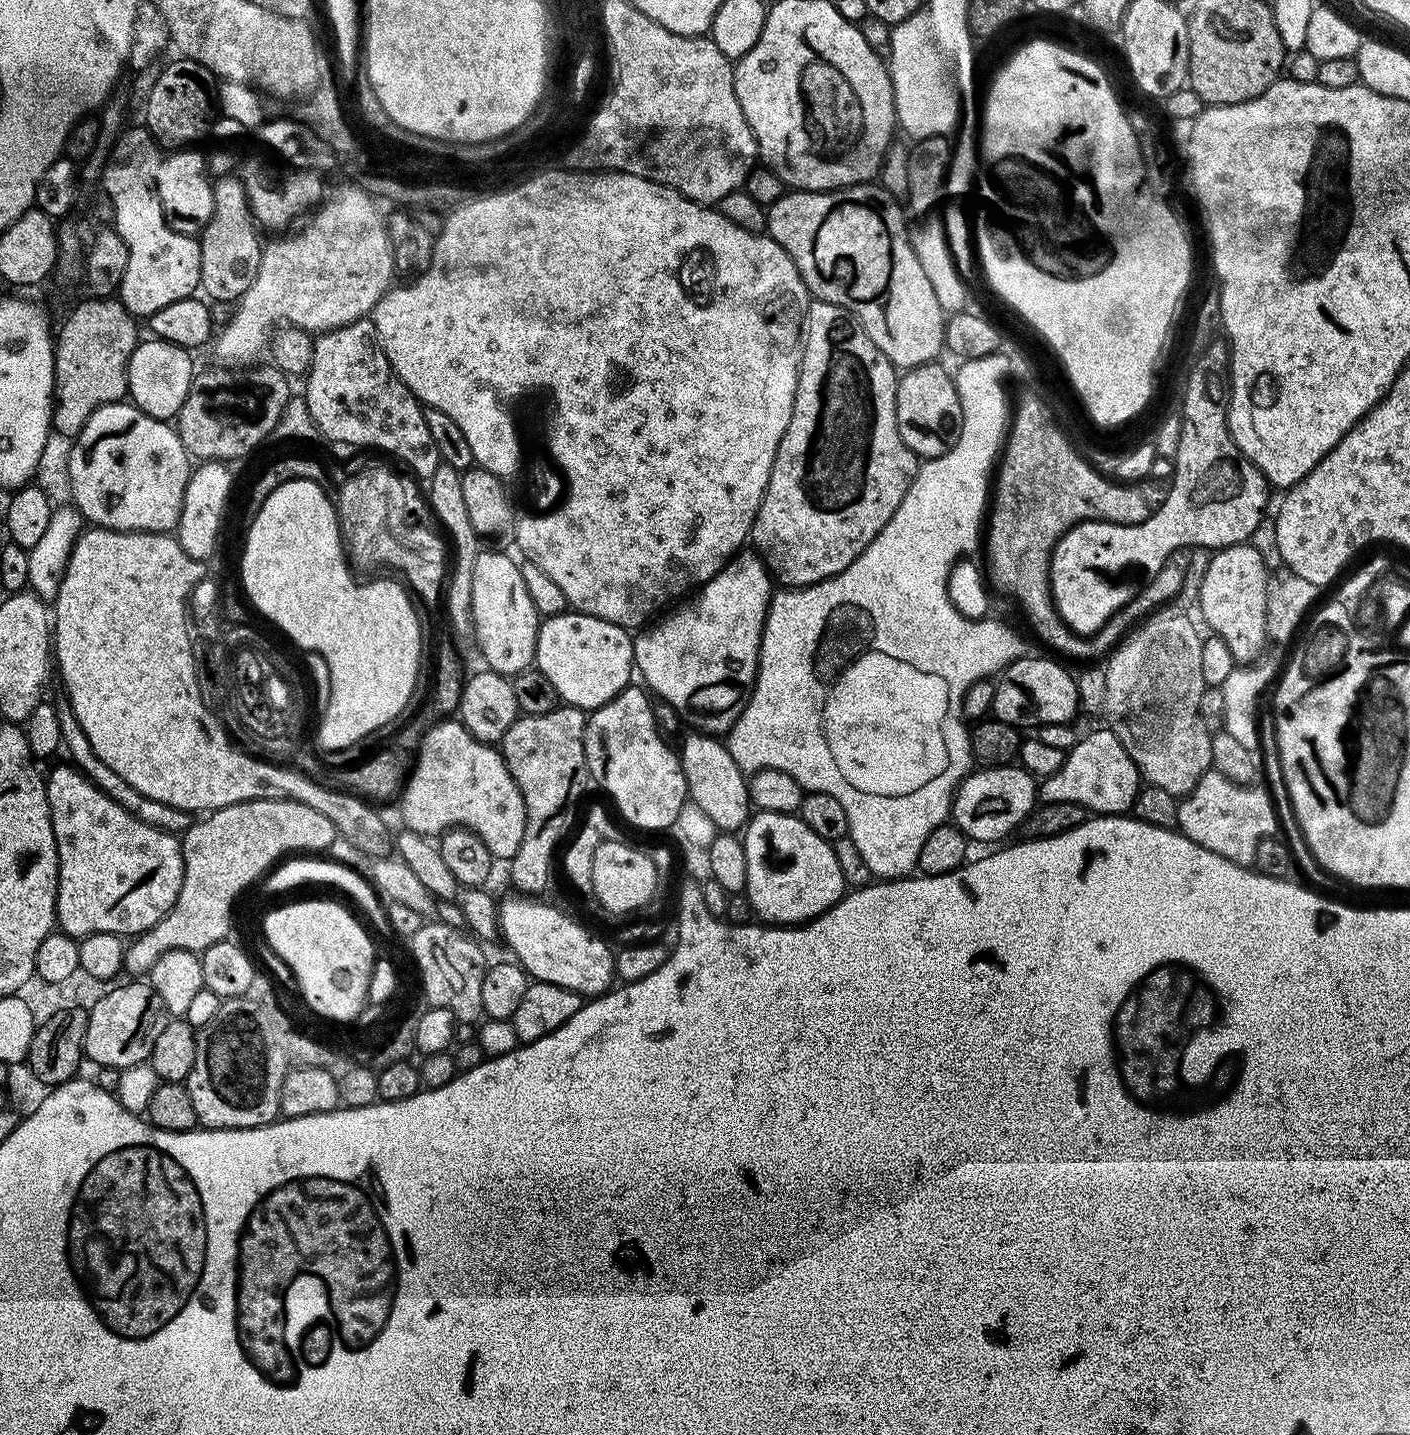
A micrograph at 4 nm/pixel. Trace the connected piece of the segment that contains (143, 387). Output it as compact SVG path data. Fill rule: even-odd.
M148 338L148 341L137 343L132 357L128 359L128 396L131 403L141 408L147 416L156 420L171 421L180 413L182 402L186 402L190 386L194 383L194 367L189 349L179 348L176 344L167 344L165 340Z

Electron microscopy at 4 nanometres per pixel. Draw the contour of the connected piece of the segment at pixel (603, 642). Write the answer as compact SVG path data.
M569 610L541 619L540 628L536 632L536 658L535 667L554 686L554 690L560 695L565 705L585 710L601 708L606 702L610 702L621 690L629 687L628 680L634 676L634 657L632 655L633 637L623 628L600 620L596 616L588 616L584 612Z

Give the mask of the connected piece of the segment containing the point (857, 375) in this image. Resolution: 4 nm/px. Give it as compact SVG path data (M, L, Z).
M813 299L808 306L806 317L806 331L802 336L802 355L800 357L800 370L796 377L796 397L794 398L794 410L790 414L790 426L786 426L786 434L782 434L782 442L776 451L776 457L770 470L768 485L764 491L764 497L756 517L752 523L750 544L764 561L765 568L774 577L777 585L785 589L808 588L831 576L838 575L846 566L850 566L874 542L874 538L890 522L890 518L898 510L902 498L910 490L912 480L916 476L918 457L910 451L906 442L898 434L896 425L896 385L898 383L898 369L892 361L874 346L874 342L865 334L864 327L856 323L853 317L848 315L845 308L839 308L837 304L831 304L828 300Z

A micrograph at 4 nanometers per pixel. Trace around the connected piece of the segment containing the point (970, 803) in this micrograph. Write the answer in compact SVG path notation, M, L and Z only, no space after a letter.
M984 766L977 770L969 771L968 775L960 781L952 798L951 823L964 831L969 841L980 844L992 844L995 840L1007 841L1016 827L1023 825L1032 815L1038 804L1038 780L1031 772L1019 766Z

